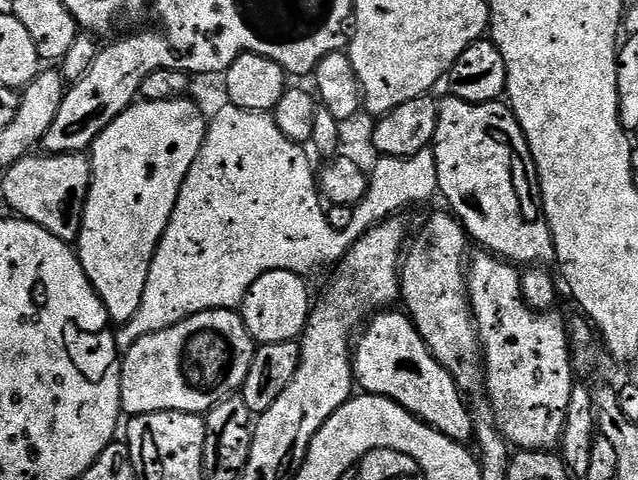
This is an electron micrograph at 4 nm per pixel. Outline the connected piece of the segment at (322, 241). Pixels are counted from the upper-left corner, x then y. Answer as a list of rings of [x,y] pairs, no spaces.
[[[229,103],[223,104],[223,106],[223,109],[215,111],[214,117],[212,113],[212,116],[209,118],[206,127],[206,138],[200,147],[200,155],[196,155],[196,163],[192,163],[192,168],[188,170],[188,175],[180,187],[180,195],[176,199],[176,207],[172,211],[172,219],[168,219],[168,227],[156,247],[156,255],[152,259],[152,267],[148,267],[148,283],[144,283],[144,299],[140,299],[140,307],[136,311],[136,315],[132,315],[132,319],[125,321],[121,328],[117,330],[116,340],[119,354],[126,353],[128,347],[132,347],[132,343],[136,343],[136,339],[144,339],[144,335],[152,335],[156,331],[164,331],[168,327],[172,327],[176,323],[180,323],[197,313],[212,311],[213,309],[237,310],[248,295],[252,283],[256,283],[256,279],[260,279],[260,275],[264,275],[268,271],[279,269],[280,271],[292,271],[293,273],[311,275],[310,273],[324,268],[325,265],[331,264],[330,266],[333,266],[346,256],[347,251],[372,226],[380,221],[393,218],[397,214],[394,213],[397,209],[406,209],[409,205],[416,205],[420,201],[426,201],[430,196],[435,196],[438,193],[438,176],[436,175],[436,159],[434,158],[433,148],[420,151],[411,157],[379,156],[377,158],[378,162],[374,165],[374,170],[371,168],[368,173],[370,178],[368,191],[364,195],[362,202],[354,206],[352,223],[348,223],[348,227],[343,229],[334,229],[332,223],[328,223],[326,218],[324,198],[316,180],[316,169],[310,166],[310,157],[304,151],[306,149],[281,131],[280,127],[277,126],[277,119],[274,118],[273,112],[248,111]]]

